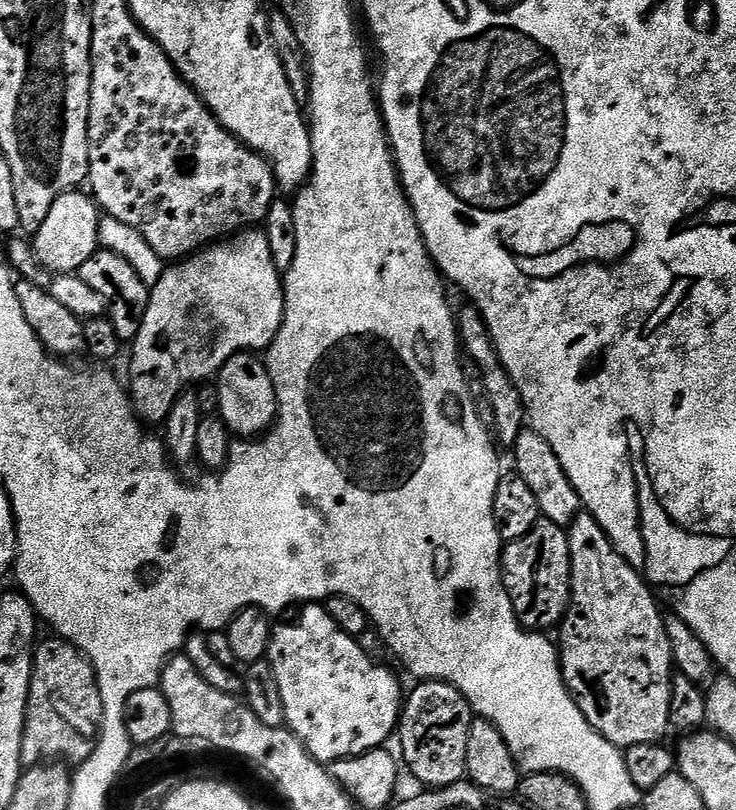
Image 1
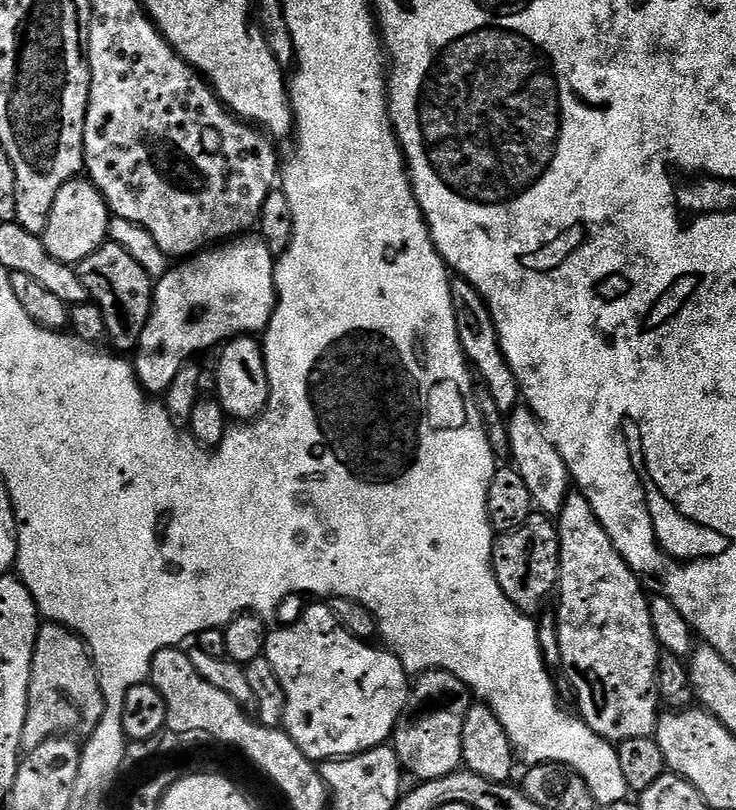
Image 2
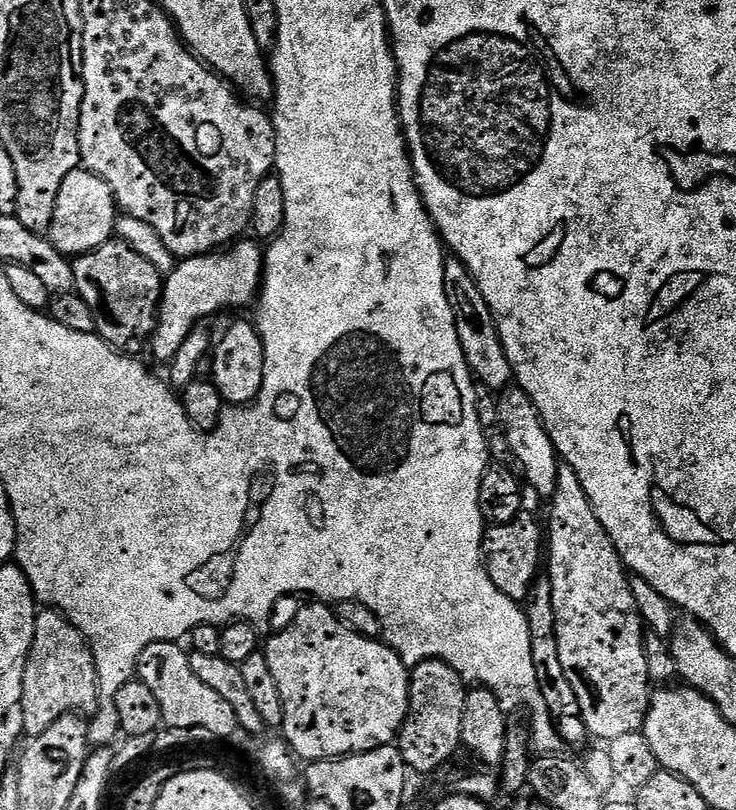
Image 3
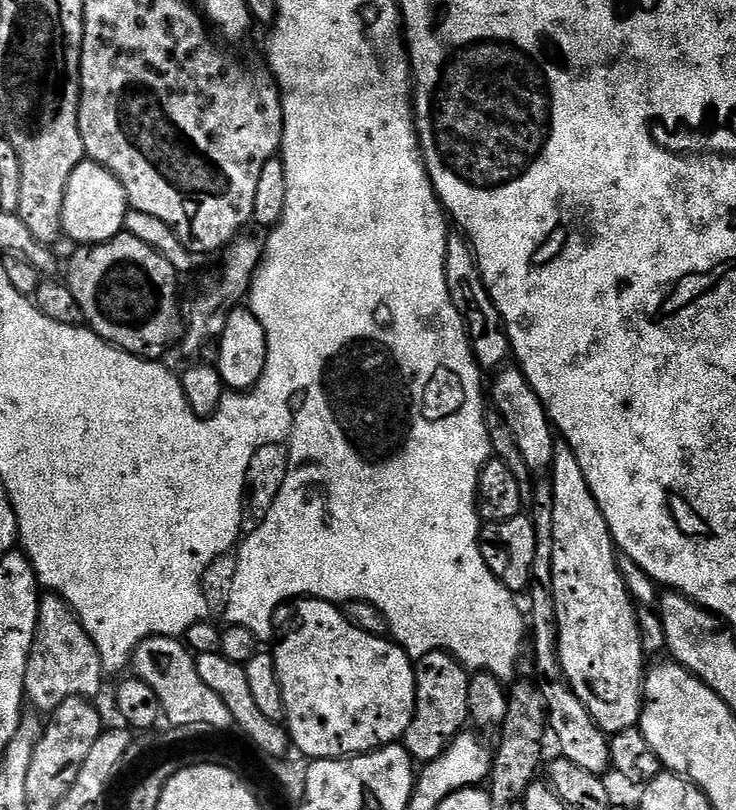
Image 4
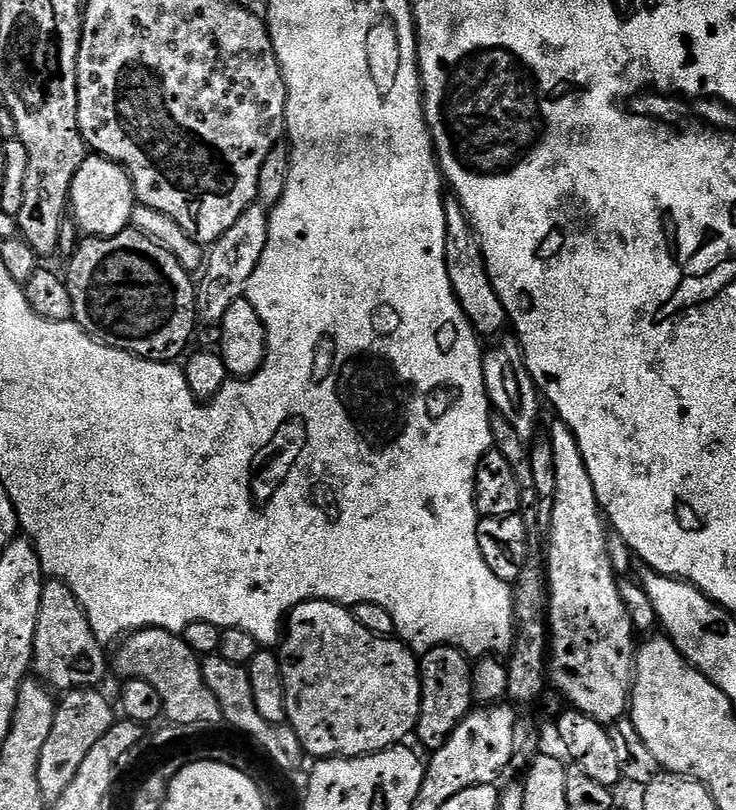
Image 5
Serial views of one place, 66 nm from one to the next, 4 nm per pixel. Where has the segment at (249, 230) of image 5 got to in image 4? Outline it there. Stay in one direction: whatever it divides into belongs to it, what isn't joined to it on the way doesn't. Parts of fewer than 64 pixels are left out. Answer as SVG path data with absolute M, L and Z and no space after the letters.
M241 234L223 249L224 277L209 290L205 296L200 297L192 308L192 313L186 316L186 331L182 337L182 349L188 356L196 356L208 343L219 341L222 330L226 330L226 318L232 313L233 308L241 303L240 300L249 295L252 279L264 258L265 245L260 244L249 234Z

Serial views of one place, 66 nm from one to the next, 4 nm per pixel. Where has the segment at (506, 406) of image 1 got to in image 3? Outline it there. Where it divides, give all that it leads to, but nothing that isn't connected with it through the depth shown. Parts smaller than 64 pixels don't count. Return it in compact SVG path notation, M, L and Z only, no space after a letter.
M455 258L446 264L448 270L448 290L452 303L456 305L457 317L462 321L462 339L464 352L468 355L468 362L472 365L475 379L488 388L507 389L508 383L513 383L514 369L508 361L508 351L504 349L504 342L500 339L498 321L494 310L488 304L488 299L482 294L472 273L464 267L464 263Z

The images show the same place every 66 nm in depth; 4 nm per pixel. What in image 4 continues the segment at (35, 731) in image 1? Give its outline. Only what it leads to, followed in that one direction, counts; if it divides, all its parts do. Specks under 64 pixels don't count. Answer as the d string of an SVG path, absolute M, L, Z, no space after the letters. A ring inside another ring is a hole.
M55 594L41 595L38 606L38 626L32 652L26 666L24 694L37 713L51 714L66 698L82 696L96 698L104 684L106 673L102 658L76 611L62 597ZM45 712L45 713L44 713Z

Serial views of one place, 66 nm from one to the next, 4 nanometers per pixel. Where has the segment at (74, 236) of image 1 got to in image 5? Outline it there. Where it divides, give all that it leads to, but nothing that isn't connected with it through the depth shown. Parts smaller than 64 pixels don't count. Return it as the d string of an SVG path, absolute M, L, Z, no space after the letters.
M85 155L78 174L74 174L70 212L81 233L88 236L113 236L125 232L132 223L132 211L138 201L132 188L132 180L121 164L116 164L104 156Z

